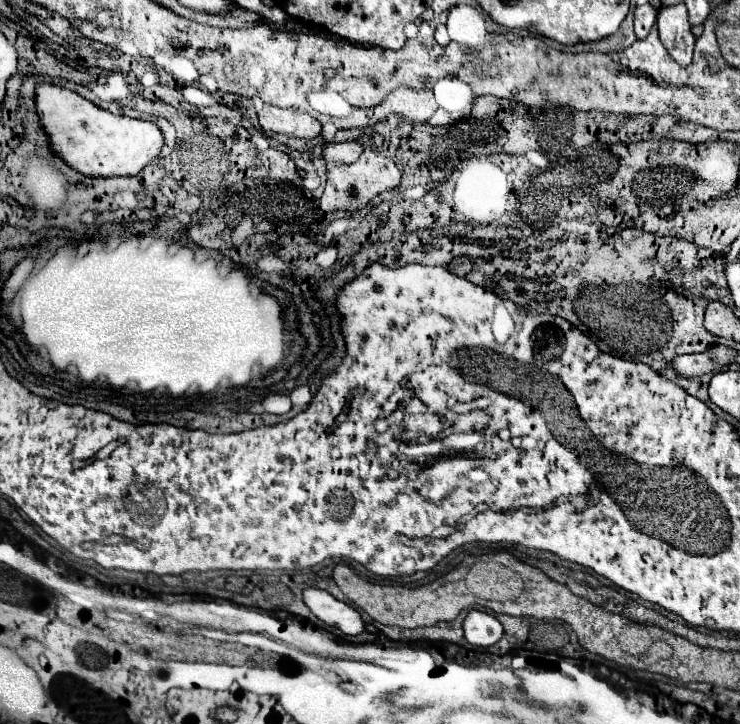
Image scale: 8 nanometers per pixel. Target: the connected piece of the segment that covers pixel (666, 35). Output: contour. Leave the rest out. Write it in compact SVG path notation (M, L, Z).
M685 3L663 5L657 15L659 39L667 53L681 65L687 67L693 59L695 37L691 33L691 23L687 21Z

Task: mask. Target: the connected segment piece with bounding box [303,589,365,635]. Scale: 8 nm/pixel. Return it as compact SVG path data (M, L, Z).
M305 589L303 601L315 617L319 617L323 623L327 623L331 627L341 629L345 635L359 635L365 629L359 611L355 607L335 599L327 591Z

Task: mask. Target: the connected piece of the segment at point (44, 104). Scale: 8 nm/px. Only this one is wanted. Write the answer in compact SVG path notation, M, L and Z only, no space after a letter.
M51 83L35 85L35 109L41 127L49 137L51 153L89 177L137 175L147 161L157 159L163 147L163 135L155 123L113 115L81 95Z

